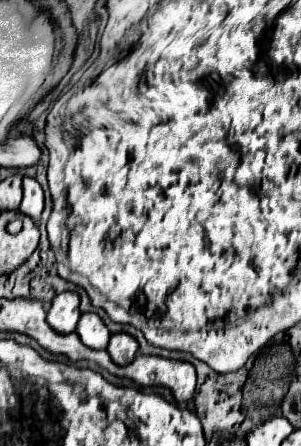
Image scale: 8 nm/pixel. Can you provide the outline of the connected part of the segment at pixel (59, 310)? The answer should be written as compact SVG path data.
M76 292L58 294L48 310L48 324L58 332L72 332L80 318L80 296Z

